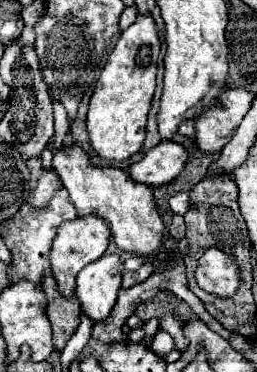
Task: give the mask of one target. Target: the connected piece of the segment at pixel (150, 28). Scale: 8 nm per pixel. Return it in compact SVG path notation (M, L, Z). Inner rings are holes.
M137 16L107 58L95 84L87 112L87 134L93 150L105 162L123 162L137 154L145 140L145 124L155 94L157 58L161 52L157 28L151 16Z

